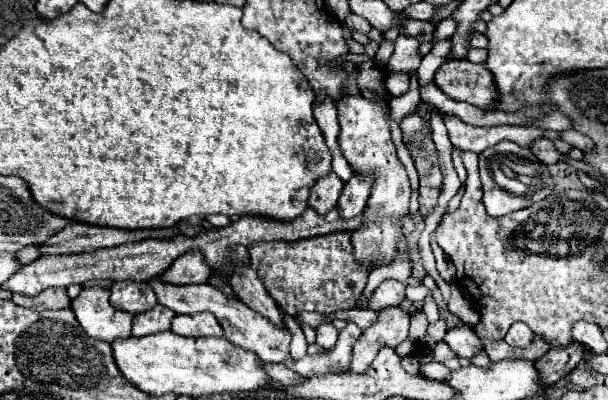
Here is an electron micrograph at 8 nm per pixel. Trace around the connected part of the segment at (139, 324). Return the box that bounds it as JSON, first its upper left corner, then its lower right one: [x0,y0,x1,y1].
[132,304,176,338]

